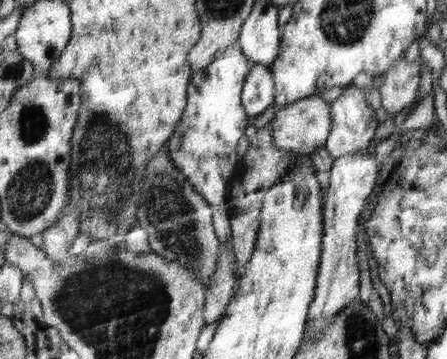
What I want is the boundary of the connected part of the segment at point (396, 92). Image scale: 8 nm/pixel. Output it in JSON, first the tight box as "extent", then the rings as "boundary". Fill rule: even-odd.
{"extent":[379,57,422,117],"boundary":[[[422,57],[410,63],[403,58],[392,70],[386,72],[379,87],[381,103],[384,110],[392,117],[402,113],[415,104],[416,92],[420,87],[420,64]]]}

